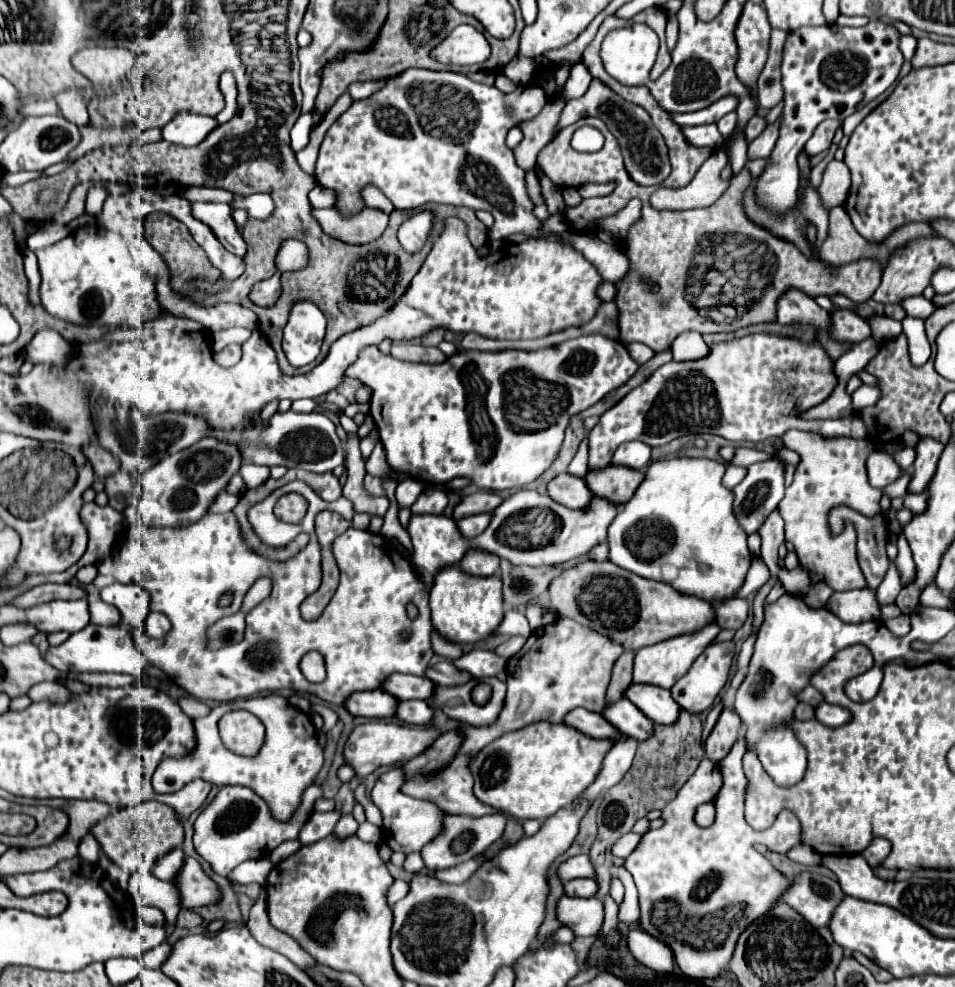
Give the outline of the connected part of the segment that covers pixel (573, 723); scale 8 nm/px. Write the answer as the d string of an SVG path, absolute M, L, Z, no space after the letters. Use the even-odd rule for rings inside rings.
M574 709L566 715L564 723L568 723L570 727L578 729L580 733L586 733L588 737L594 739L612 739L614 743L618 743L624 735L602 717L602 713L592 713L586 709Z

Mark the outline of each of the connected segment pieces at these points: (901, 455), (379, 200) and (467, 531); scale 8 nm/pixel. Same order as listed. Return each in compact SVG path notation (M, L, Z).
M906 447L906 449L902 449L902 451L898 451L898 453L894 455L896 463L898 463L904 471L908 471L908 469L912 467L914 457L916 457L916 451L914 451L914 449L910 449L910 447Z
M368 185L366 189L362 189L362 201L366 207L378 207L384 213L390 213L394 209L394 205L380 193L380 189L374 189L374 185Z
M480 513L480 515L472 515L472 517L464 517L460 521L456 521L458 529L462 531L464 537L476 537L480 535L486 527L488 527L488 521L492 521L492 515L490 513Z

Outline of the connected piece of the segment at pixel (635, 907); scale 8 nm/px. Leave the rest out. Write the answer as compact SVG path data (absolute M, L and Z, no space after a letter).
M622 865L616 869L616 875L618 879L622 881L624 885L624 903L619 905L618 918L620 922L634 923L640 918L640 908L638 902L638 891L634 881L632 881L632 875L628 875L628 869L622 869Z

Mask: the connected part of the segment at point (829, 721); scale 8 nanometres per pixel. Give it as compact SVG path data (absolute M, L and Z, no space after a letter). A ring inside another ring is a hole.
M820 703L820 705L816 707L816 719L822 721L824 725L840 727L840 725L844 725L844 723L850 721L850 711L844 709L844 707L838 707L838 705Z

